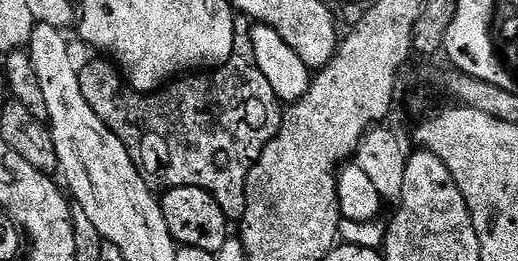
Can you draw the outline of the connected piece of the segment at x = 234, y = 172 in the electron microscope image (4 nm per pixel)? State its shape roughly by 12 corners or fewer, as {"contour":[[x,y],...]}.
{"contour":[[237,16],[225,65],[155,93],[111,60],[86,103],[156,191],[206,189],[232,223],[284,121]]}

